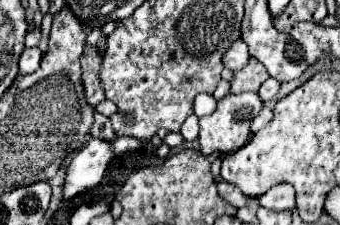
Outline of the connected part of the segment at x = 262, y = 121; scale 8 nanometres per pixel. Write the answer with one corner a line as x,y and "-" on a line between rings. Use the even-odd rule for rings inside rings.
267,102
267,104
263,106
261,114
259,114
259,116
253,120
253,132
257,132
259,128
269,126
269,122
273,120
273,106
275,106
275,102

